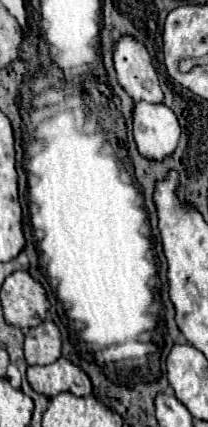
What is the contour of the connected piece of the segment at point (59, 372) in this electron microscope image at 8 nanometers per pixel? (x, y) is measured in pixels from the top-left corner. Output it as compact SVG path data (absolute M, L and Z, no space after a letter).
M63 356L47 366L29 366L27 380L39 394L45 394L47 398L61 392L73 392L75 396L91 394L89 376L77 364Z

